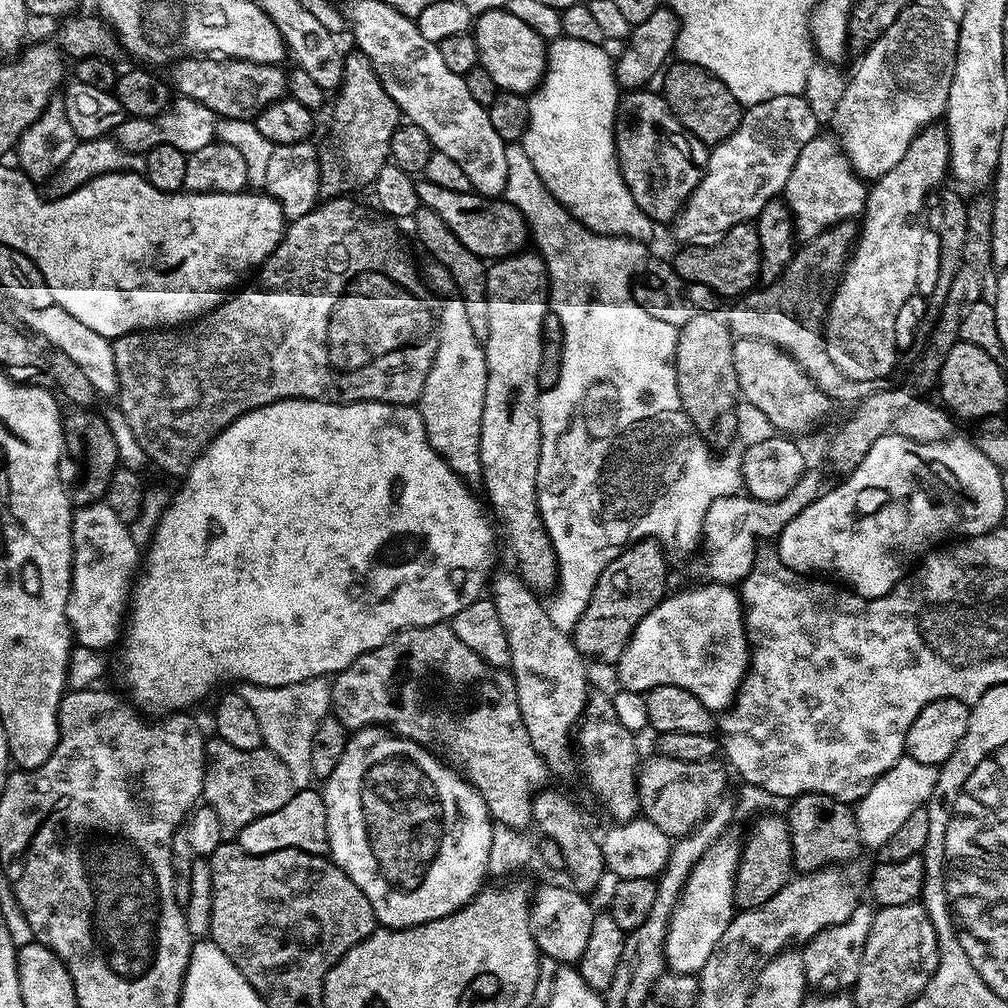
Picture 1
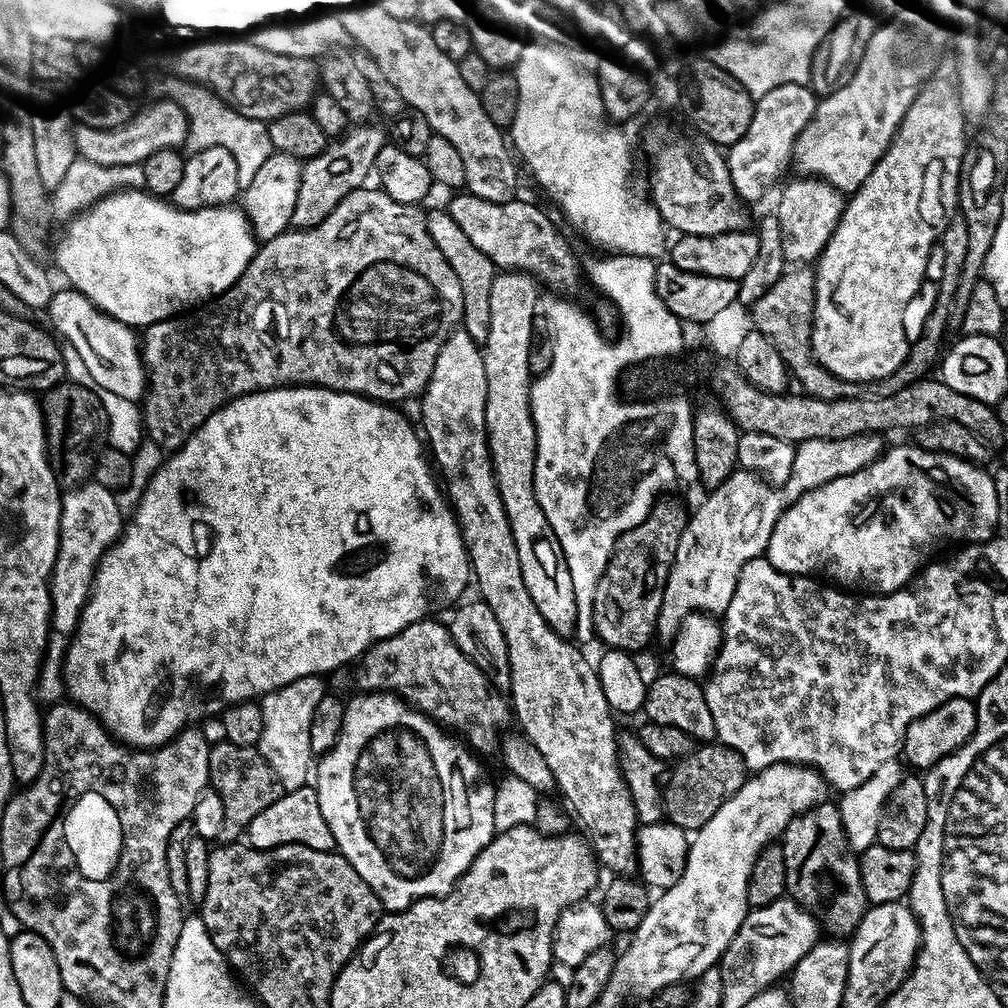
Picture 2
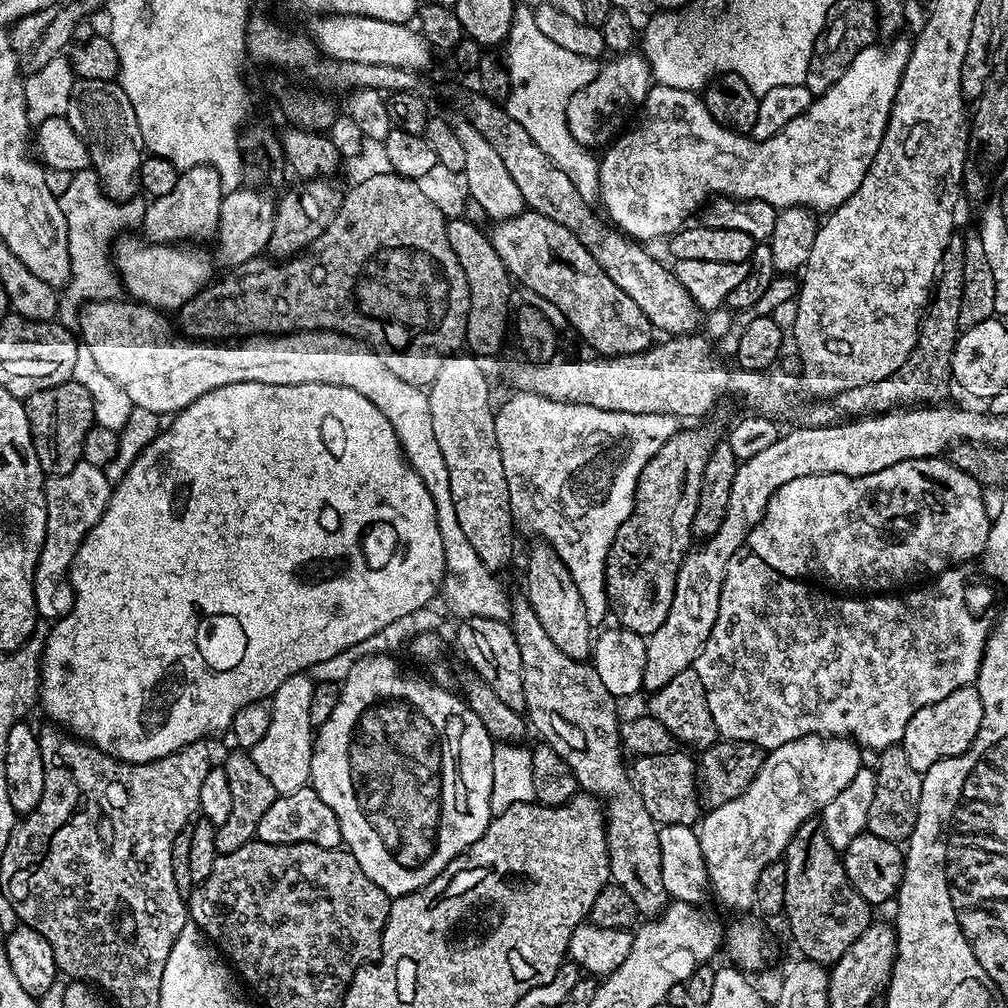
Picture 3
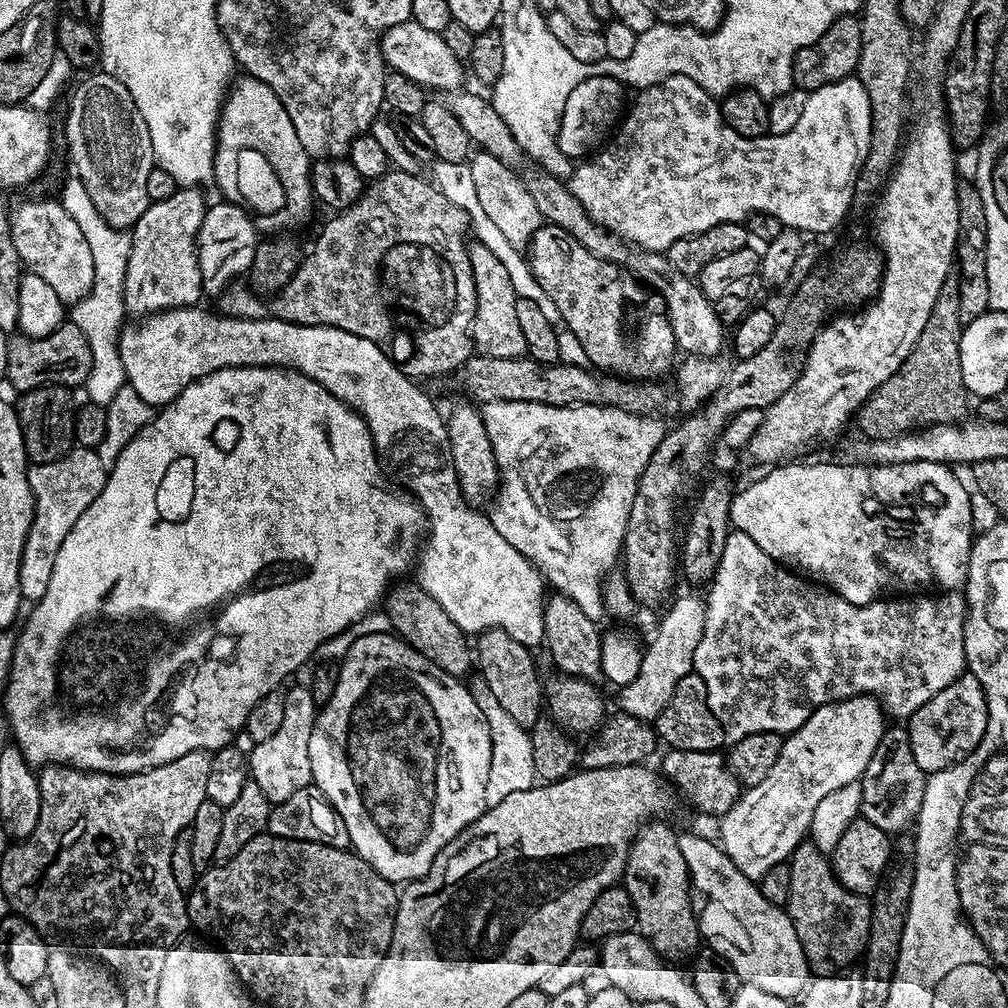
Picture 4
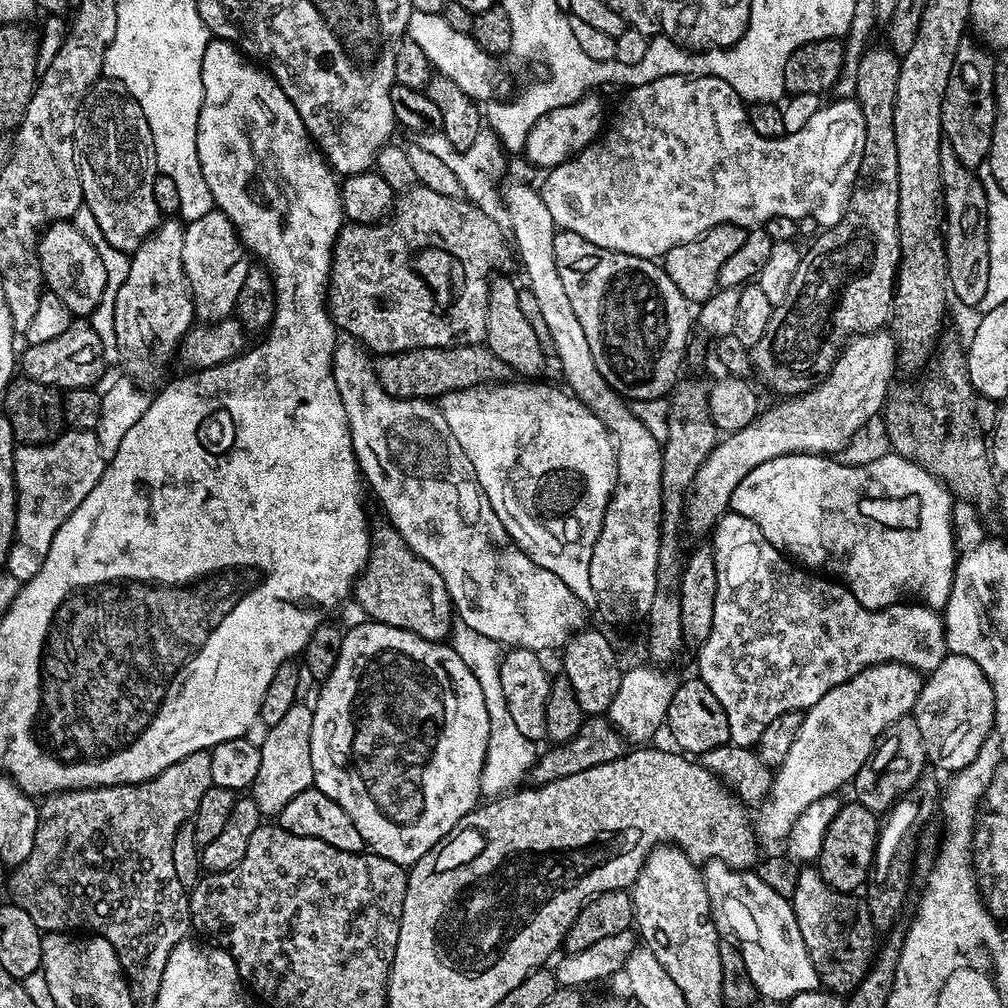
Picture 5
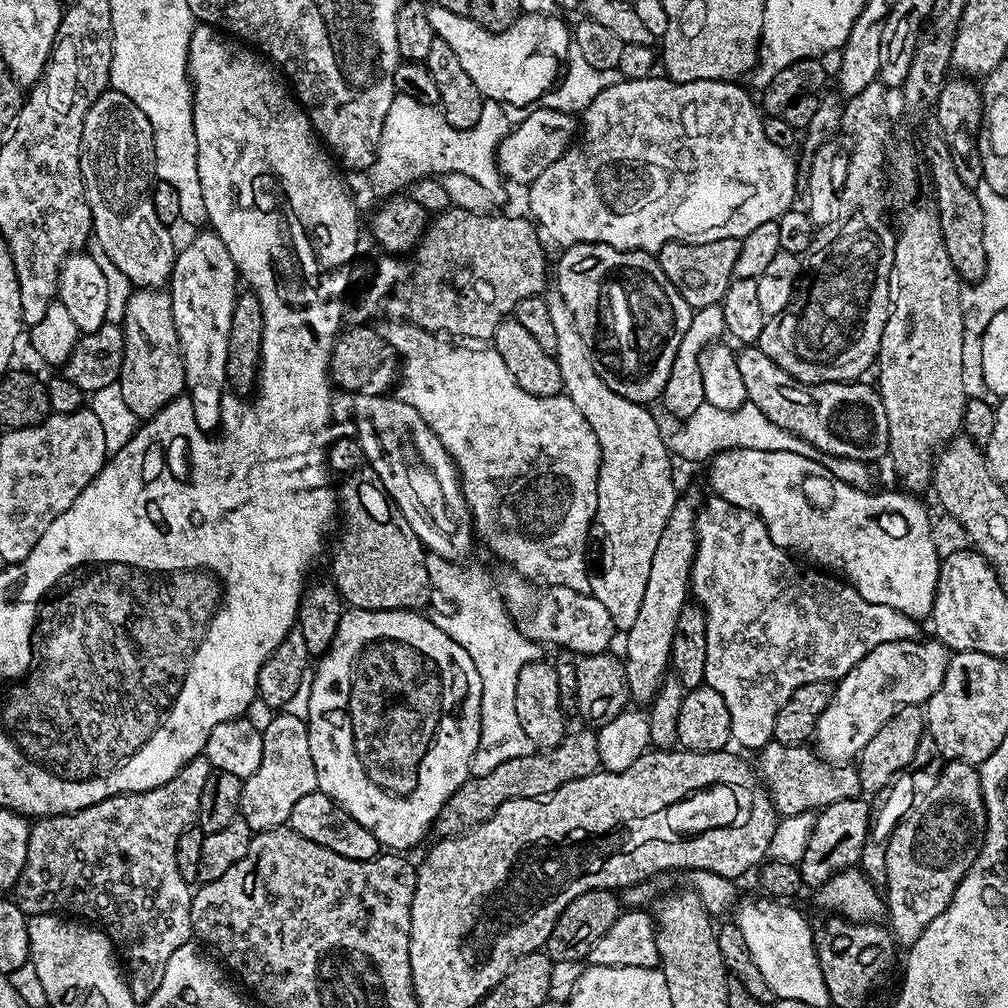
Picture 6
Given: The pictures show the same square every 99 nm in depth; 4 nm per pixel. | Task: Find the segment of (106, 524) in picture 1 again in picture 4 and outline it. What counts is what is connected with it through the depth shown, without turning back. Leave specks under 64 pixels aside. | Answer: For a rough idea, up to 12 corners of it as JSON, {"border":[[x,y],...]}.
{"border":[[95,448],[28,469],[34,518],[20,595],[41,600],[54,558],[102,494]]}

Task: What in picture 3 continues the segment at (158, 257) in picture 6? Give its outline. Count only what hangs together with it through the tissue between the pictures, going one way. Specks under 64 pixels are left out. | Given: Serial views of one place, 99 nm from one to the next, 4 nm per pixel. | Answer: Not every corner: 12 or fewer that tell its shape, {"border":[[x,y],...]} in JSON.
{"border":[[77,79],[67,118],[112,198],[140,187],[145,147],[119,83]]}

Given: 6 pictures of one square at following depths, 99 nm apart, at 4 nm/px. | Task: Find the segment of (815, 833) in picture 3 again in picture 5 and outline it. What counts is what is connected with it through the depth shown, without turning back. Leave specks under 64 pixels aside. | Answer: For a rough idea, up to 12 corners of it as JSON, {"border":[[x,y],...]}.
{"border":[[801,867],[791,898],[821,985],[850,994],[878,933],[859,895]]}

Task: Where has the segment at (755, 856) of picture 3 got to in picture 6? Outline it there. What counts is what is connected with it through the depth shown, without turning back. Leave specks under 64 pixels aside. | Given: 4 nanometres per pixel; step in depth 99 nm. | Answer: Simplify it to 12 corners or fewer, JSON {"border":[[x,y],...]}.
{"border":[[936,638],[874,646],[838,681],[814,733],[855,761],[907,704],[942,686]]}

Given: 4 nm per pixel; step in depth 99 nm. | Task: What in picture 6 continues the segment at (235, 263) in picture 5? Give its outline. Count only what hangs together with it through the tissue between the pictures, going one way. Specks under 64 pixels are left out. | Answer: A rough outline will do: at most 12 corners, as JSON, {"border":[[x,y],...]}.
{"border":[[211,230],[177,251],[170,295],[184,386],[226,388],[238,273]]}

